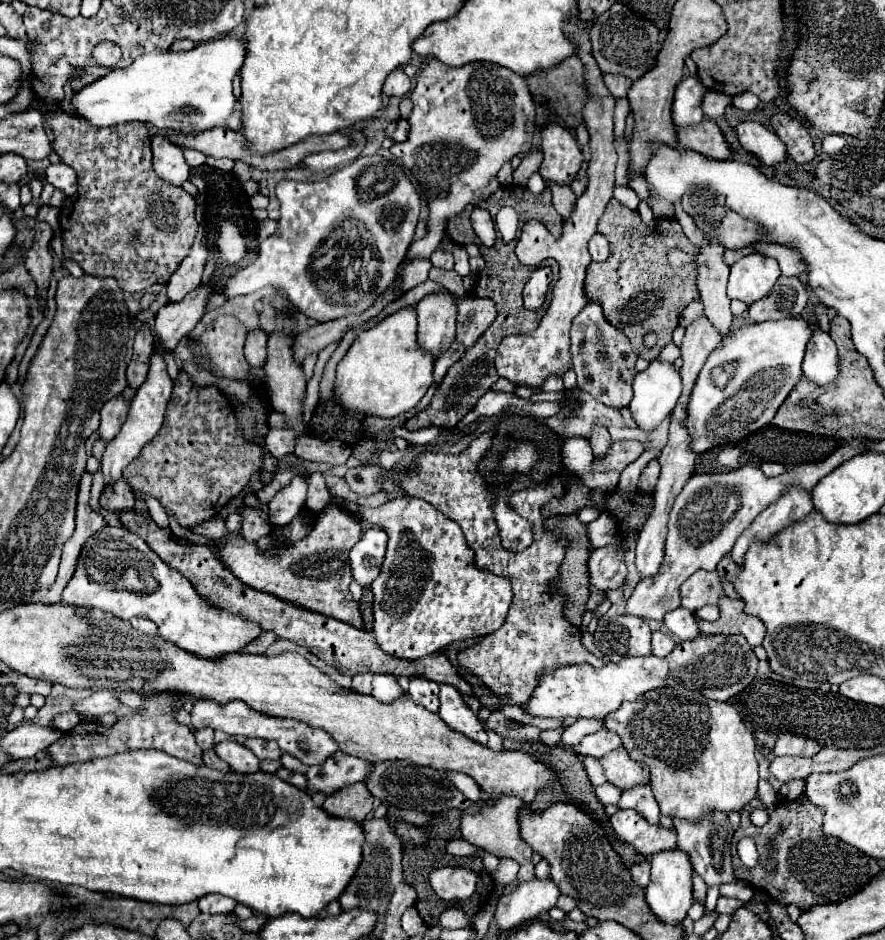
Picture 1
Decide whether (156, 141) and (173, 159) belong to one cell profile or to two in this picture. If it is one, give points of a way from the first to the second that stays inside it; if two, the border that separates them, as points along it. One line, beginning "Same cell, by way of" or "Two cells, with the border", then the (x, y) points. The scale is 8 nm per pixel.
Same cell, by way of (161, 153)

